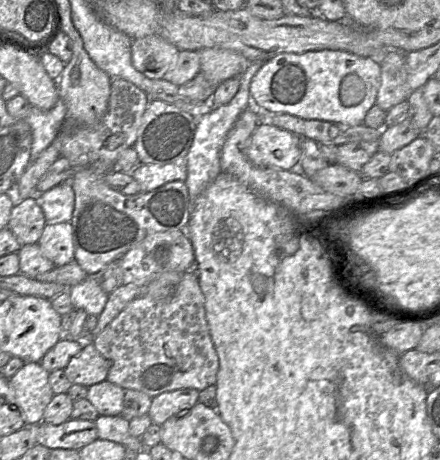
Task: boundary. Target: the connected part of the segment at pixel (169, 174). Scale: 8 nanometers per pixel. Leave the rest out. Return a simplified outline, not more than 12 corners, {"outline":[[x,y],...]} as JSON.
{"outline":[[185,161],[140,164],[130,174],[141,192],[185,181]]}

